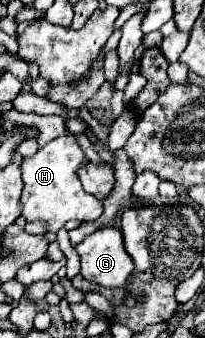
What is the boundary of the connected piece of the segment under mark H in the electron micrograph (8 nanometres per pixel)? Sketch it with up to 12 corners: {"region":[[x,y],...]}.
{"region":[[76,136],[24,160],[22,216],[58,232],[92,222],[102,204],[82,190]]}

